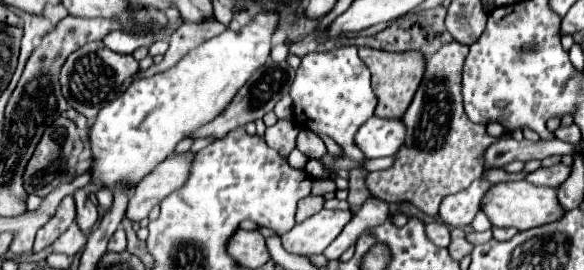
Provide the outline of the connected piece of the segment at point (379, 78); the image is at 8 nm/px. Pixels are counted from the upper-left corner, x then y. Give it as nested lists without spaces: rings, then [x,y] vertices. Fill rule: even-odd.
[[[359,46],[359,56],[371,70],[371,86],[379,98],[379,106],[377,106],[375,114],[381,118],[403,116],[425,74],[425,62],[427,62],[425,54],[417,54],[417,50],[387,52],[387,50],[373,50],[367,46]]]

